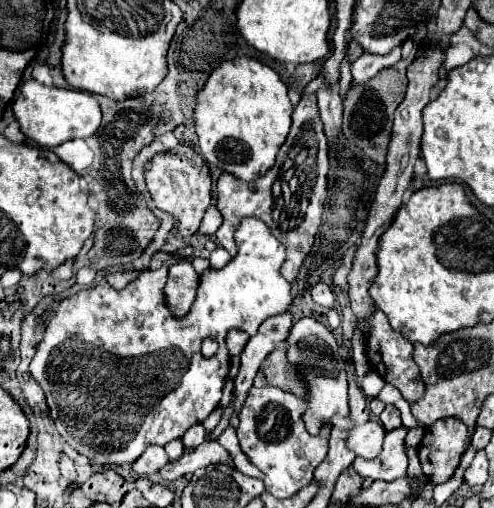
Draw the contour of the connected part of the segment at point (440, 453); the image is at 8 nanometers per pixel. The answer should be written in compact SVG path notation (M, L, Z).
M448 417L438 419L424 431L424 439L418 445L422 473L432 483L444 483L452 477L462 453L466 451L464 443L468 437L468 429L460 419Z

